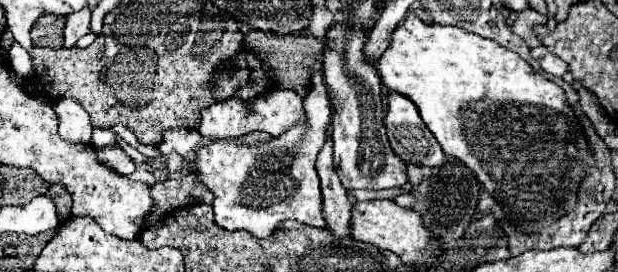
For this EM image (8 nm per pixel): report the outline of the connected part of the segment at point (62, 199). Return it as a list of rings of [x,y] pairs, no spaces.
[[[50,185],[48,195],[52,195],[52,199],[56,199],[58,217],[68,219],[70,217],[70,207],[72,207],[72,197],[68,195],[68,191],[64,187],[60,187],[60,185]]]

